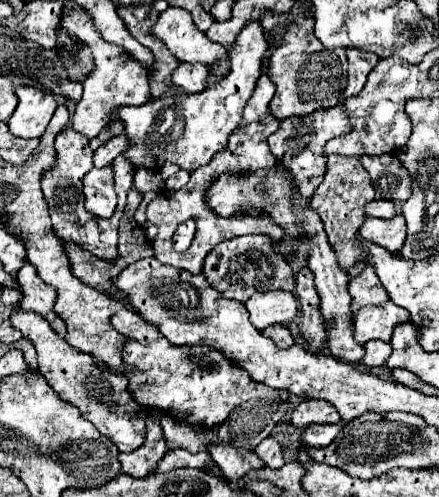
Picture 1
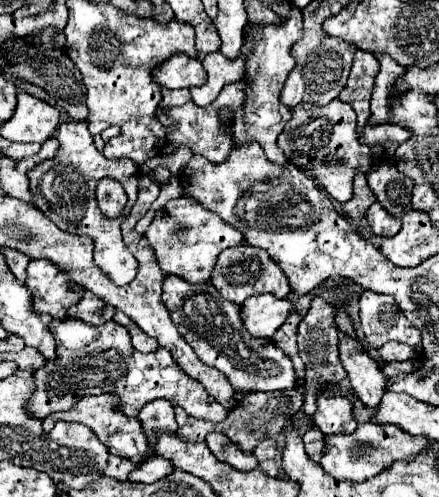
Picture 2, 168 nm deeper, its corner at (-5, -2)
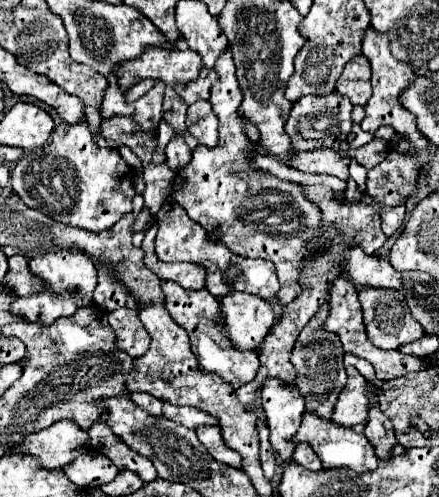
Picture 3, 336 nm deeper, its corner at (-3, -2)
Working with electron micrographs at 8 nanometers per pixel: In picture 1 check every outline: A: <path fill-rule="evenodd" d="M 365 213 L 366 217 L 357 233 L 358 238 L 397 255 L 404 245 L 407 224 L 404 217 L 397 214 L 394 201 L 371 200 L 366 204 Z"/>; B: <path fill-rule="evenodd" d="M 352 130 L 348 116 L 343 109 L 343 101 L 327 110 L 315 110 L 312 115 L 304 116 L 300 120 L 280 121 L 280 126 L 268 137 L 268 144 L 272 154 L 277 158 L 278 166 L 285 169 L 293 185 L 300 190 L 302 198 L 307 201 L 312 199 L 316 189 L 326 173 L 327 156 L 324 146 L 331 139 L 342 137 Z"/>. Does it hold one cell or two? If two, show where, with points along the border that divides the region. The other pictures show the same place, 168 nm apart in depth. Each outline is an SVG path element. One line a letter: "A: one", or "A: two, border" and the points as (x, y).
A: two, border (397, 214), (388, 219), (369, 215), (366, 217)
B: one

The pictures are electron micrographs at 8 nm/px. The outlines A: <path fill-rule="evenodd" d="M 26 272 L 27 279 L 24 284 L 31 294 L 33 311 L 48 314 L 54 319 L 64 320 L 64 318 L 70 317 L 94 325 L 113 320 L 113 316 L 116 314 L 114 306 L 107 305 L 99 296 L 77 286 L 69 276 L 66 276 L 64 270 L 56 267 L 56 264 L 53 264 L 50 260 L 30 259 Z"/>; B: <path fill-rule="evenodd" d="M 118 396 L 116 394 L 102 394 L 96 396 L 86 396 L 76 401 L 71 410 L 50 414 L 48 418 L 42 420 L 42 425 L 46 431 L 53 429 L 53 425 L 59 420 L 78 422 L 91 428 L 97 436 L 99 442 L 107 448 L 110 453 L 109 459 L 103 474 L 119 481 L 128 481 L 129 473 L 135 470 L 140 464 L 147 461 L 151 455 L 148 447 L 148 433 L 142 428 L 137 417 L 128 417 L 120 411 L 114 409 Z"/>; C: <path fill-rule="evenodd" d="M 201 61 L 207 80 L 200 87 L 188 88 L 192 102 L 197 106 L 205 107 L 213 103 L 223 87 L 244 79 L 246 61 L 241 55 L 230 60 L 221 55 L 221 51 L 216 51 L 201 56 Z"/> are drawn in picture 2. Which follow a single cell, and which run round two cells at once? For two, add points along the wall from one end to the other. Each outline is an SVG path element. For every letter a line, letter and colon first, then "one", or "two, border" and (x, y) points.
A: two, border (73, 282), (70, 285), (78, 290), (81, 296), (67, 310), (68, 316)
B: two, border (110, 455), (114, 454), (126, 458), (136, 466)
C: one

